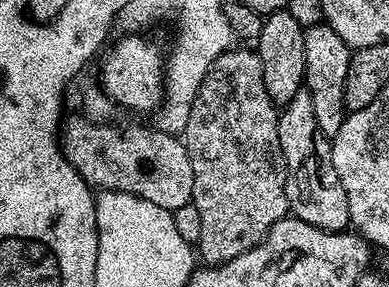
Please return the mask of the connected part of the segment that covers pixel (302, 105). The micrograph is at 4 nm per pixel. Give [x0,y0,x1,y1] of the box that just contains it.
[277,91,349,230]

